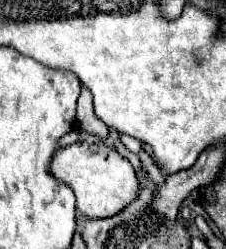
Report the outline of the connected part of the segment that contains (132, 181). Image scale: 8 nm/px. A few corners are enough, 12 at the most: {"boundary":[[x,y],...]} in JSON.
{"boundary":[[107,145],[59,149],[51,173],[77,211],[113,217],[139,195],[131,163]]}

